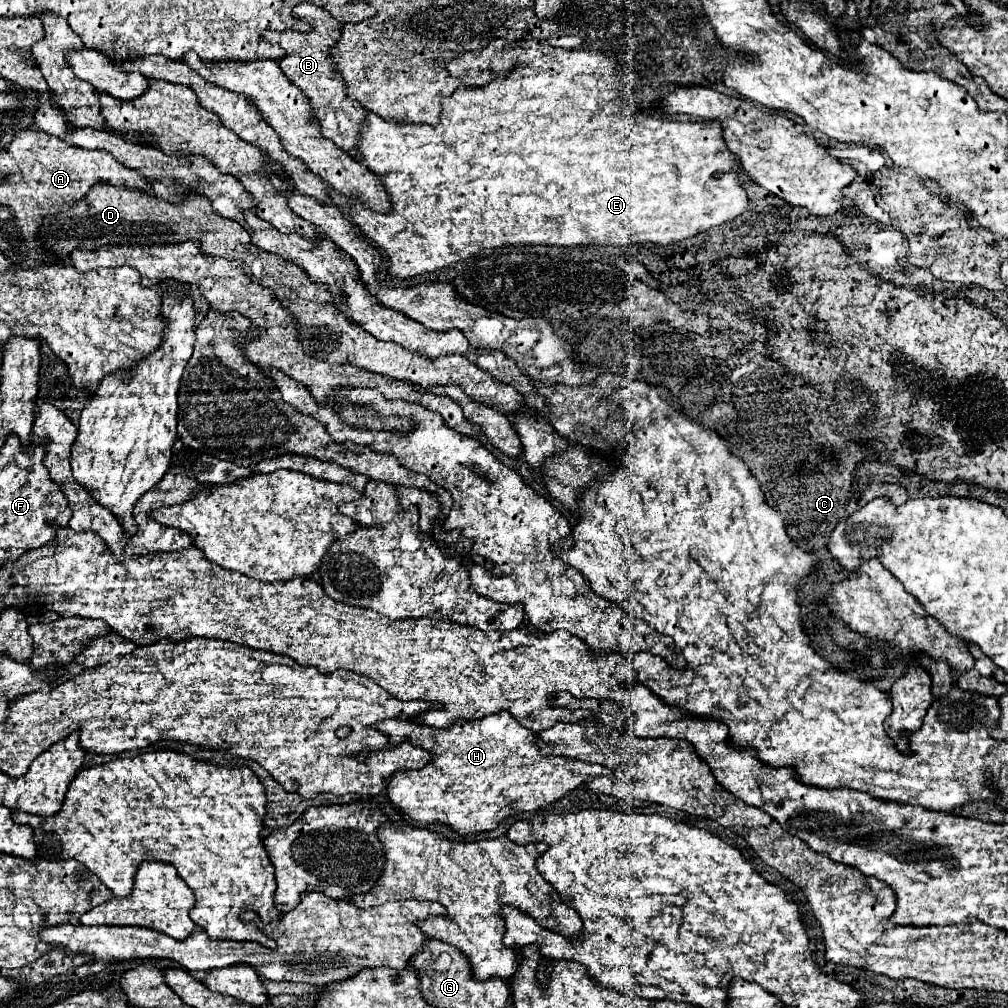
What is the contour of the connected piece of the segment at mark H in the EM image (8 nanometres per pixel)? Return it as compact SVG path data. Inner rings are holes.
M509 712L489 714L469 722L459 718L449 728L431 728L397 718L381 720L375 728L389 736L391 746L411 742L437 756L421 770L401 770L399 776L391 776L385 790L389 800L415 822L439 822L459 836L489 832L509 816L539 810L563 798L589 776L595 776L593 770L599 770L595 764L563 756L543 758L535 746L537 736L519 726Z

